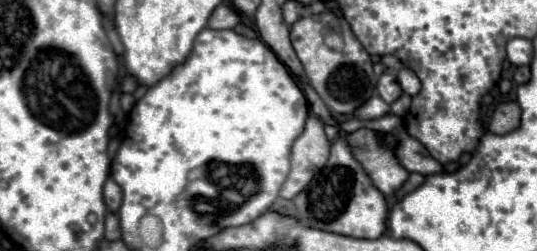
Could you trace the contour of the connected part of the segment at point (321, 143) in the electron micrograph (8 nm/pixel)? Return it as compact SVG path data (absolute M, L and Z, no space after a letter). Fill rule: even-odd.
M311 115L305 123L303 135L295 141L293 145L293 155L291 155L291 171L281 185L281 197L283 199L293 199L299 191L303 191L311 177L327 163L329 159L329 139L325 137L323 123Z

